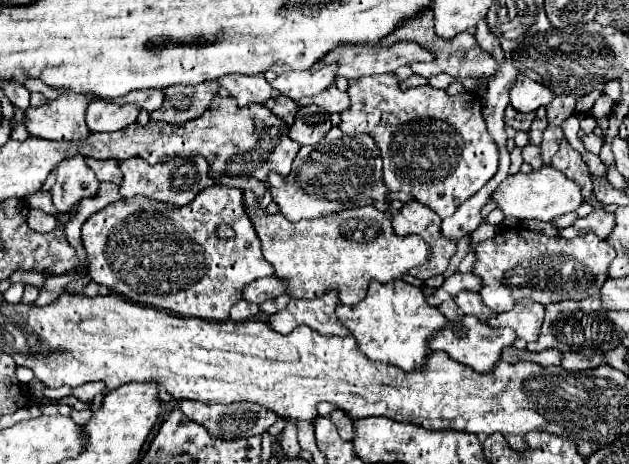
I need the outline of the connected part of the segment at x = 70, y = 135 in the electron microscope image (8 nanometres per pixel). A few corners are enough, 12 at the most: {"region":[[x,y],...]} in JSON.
{"region":[[61,93],[27,109],[31,135],[81,141],[87,95]]}

